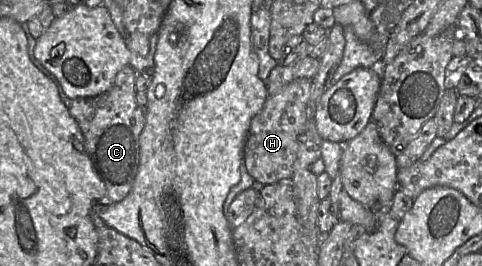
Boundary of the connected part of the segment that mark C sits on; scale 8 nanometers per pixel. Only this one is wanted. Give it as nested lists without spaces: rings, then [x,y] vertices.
[[[125,66],[106,92],[71,101],[69,111],[79,124],[95,173],[105,185],[105,194],[98,204],[110,205],[123,200],[131,191],[140,162],[140,134],[144,129],[145,111],[137,104],[135,82],[137,71]]]

